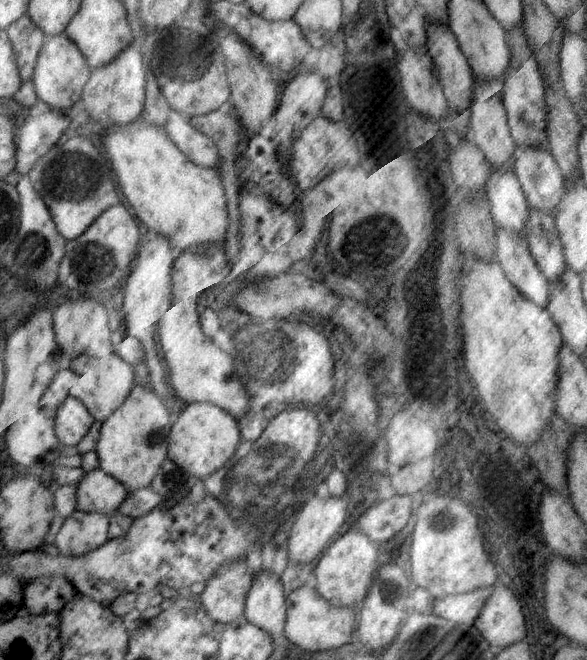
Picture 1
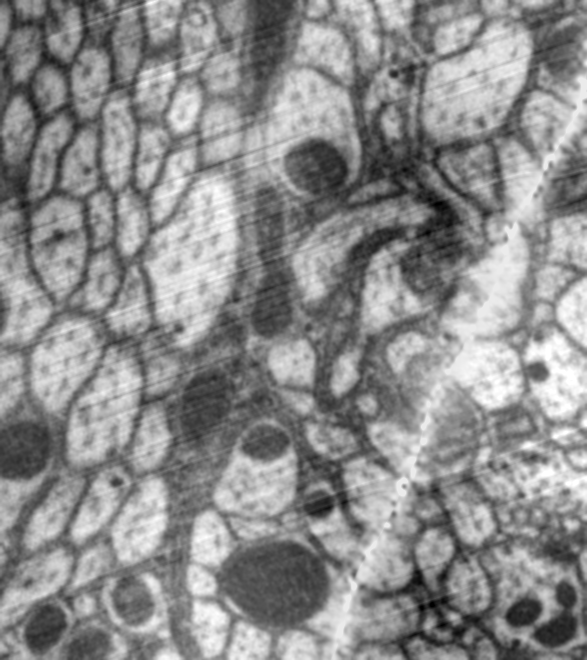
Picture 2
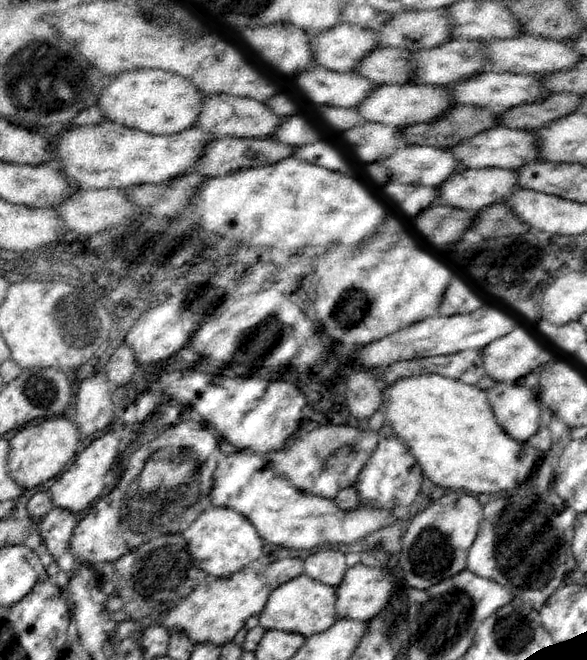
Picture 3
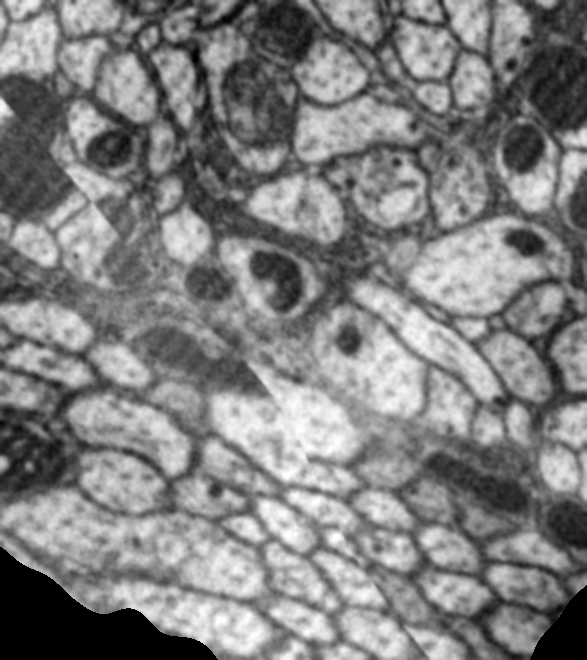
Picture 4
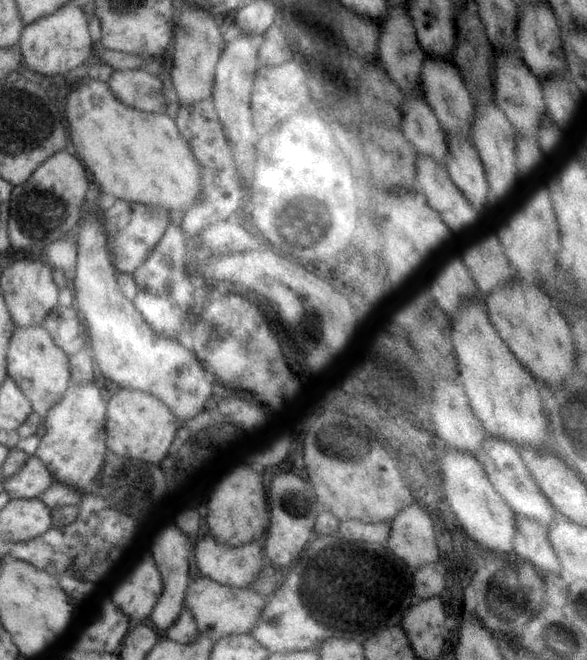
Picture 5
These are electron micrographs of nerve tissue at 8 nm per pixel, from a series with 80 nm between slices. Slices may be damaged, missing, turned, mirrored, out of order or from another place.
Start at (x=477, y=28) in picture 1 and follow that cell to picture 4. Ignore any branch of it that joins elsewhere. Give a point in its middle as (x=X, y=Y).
(x=521, y=631)

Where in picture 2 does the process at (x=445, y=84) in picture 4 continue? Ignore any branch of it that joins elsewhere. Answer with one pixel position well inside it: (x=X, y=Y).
(x=548, y=281)

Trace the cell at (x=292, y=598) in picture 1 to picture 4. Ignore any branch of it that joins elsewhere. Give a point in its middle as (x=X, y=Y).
(x=80, y=57)

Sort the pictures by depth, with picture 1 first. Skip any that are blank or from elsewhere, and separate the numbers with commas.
1, 2, 5, 3, 4

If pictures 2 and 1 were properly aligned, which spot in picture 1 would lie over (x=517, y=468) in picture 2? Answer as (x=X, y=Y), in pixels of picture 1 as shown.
(x=179, y=538)

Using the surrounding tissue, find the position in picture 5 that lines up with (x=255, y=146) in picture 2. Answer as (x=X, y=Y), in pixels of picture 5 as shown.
(x=365, y=189)

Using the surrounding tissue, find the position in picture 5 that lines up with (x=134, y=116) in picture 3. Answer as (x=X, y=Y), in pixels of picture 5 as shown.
(x=520, y=340)

